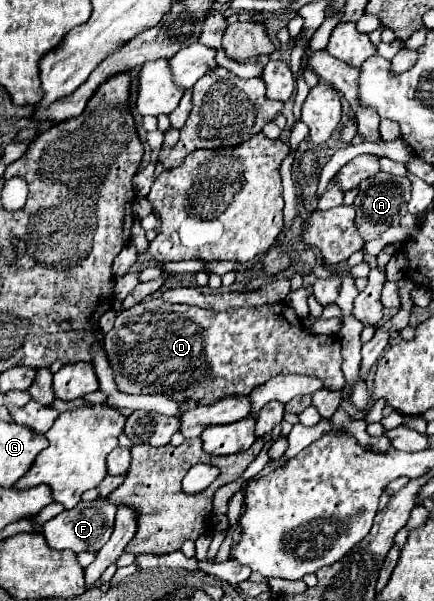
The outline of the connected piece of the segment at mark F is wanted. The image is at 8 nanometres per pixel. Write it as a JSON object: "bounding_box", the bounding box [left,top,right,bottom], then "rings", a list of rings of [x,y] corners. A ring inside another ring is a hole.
{"bounding_box":[44,498,116,552],"rings":[[[96,498],[92,502],[78,502],[76,508],[64,510],[56,518],[48,520],[44,524],[44,538],[54,550],[74,550],[74,552],[98,552],[110,538],[112,528],[114,528],[114,514],[116,514],[116,504],[108,502],[104,498]]]}

